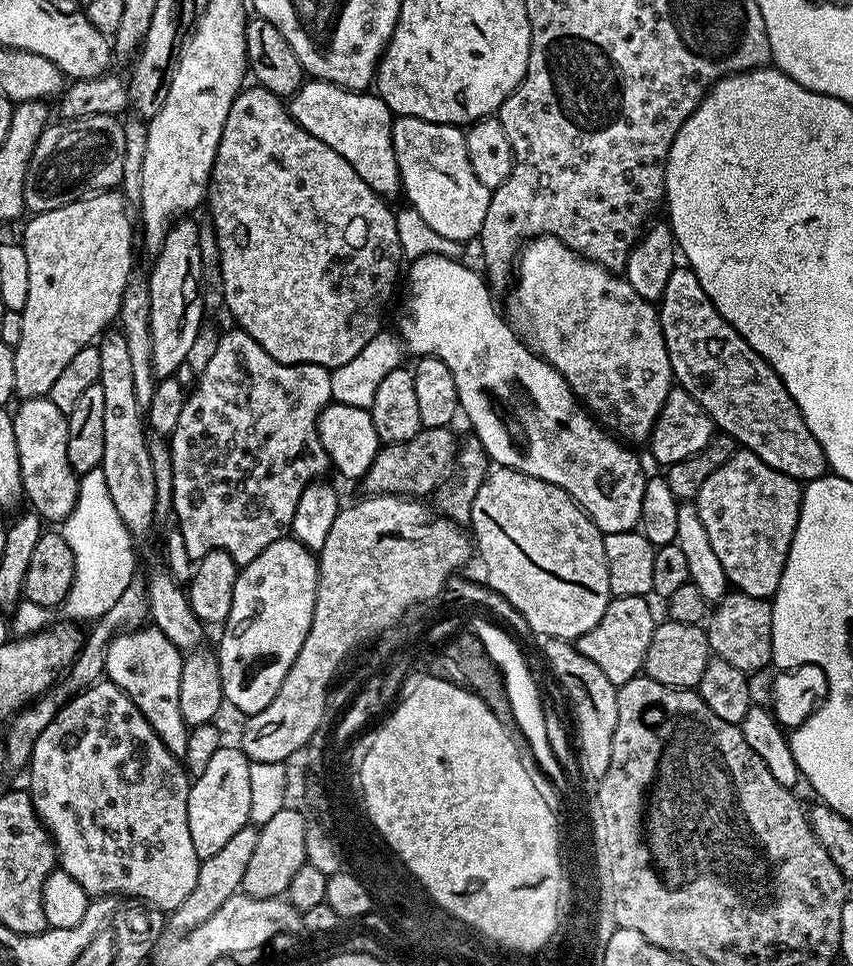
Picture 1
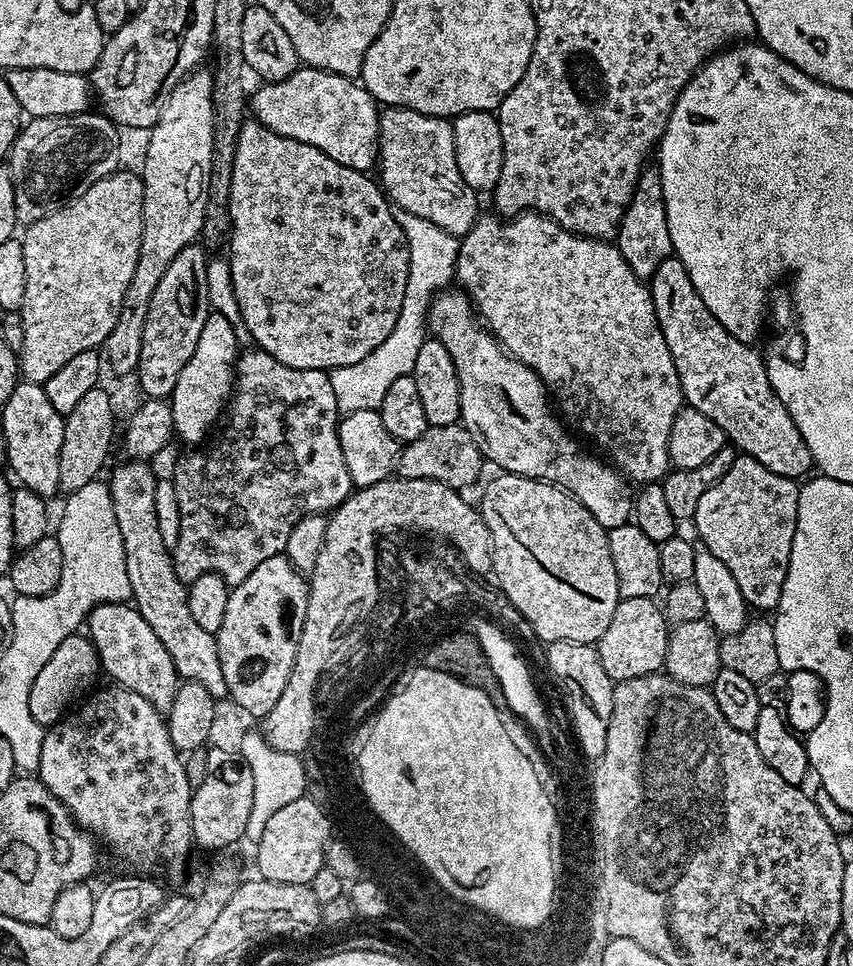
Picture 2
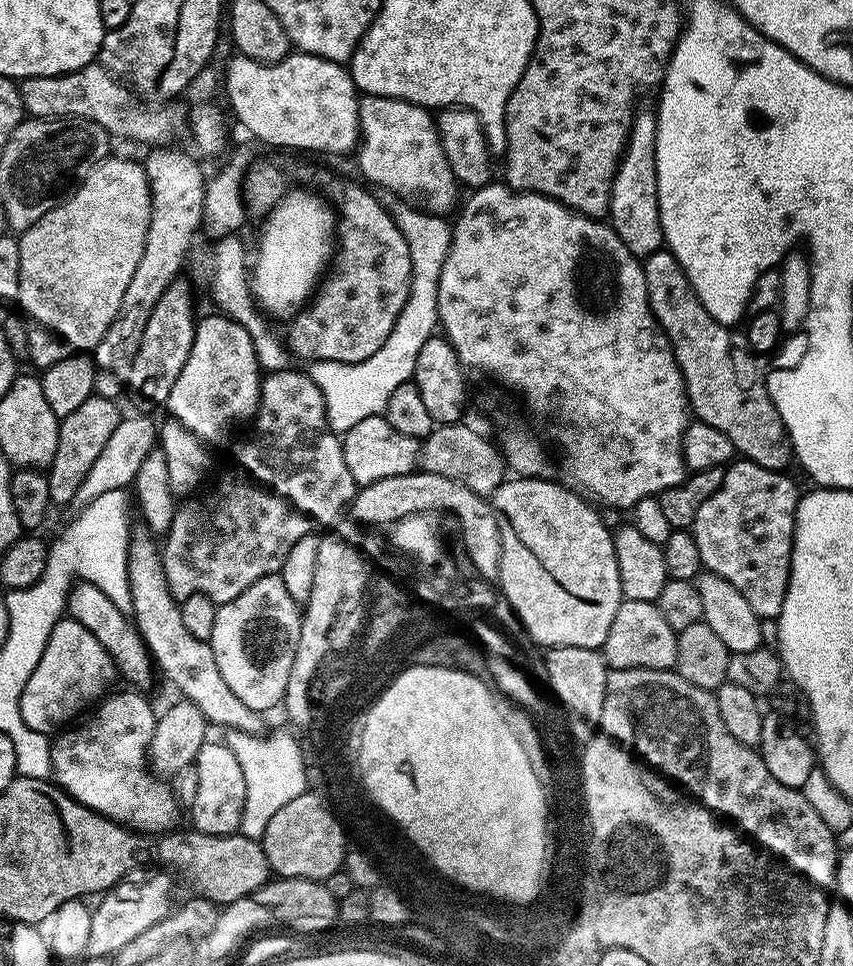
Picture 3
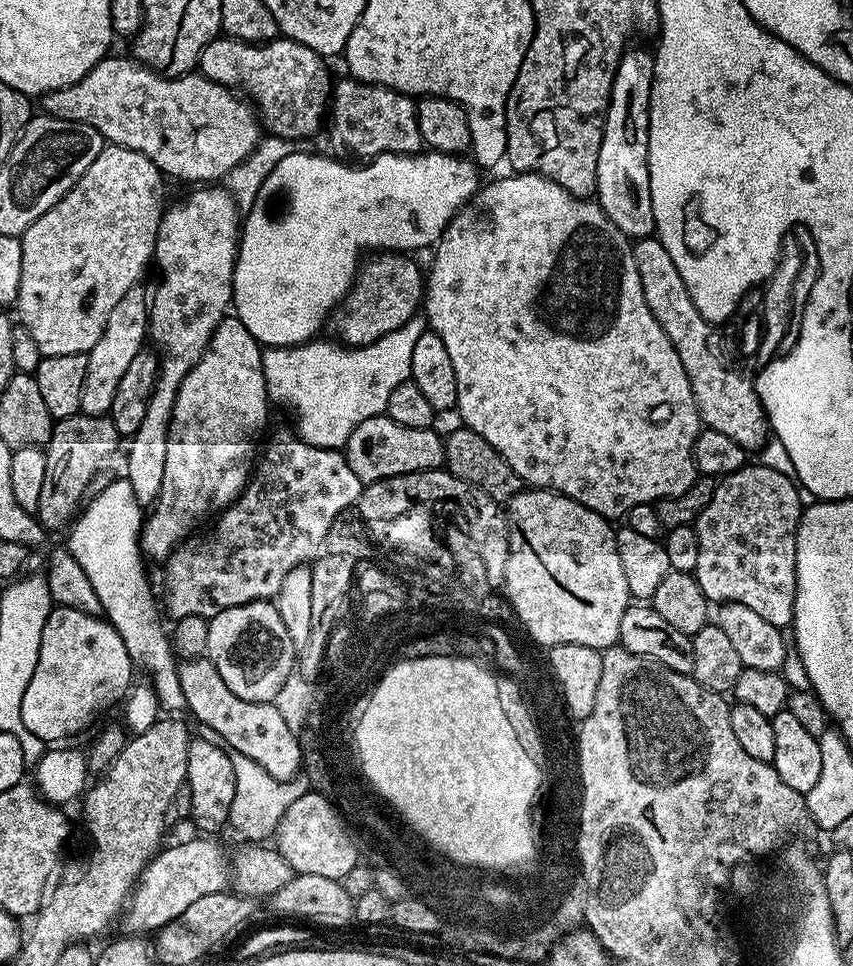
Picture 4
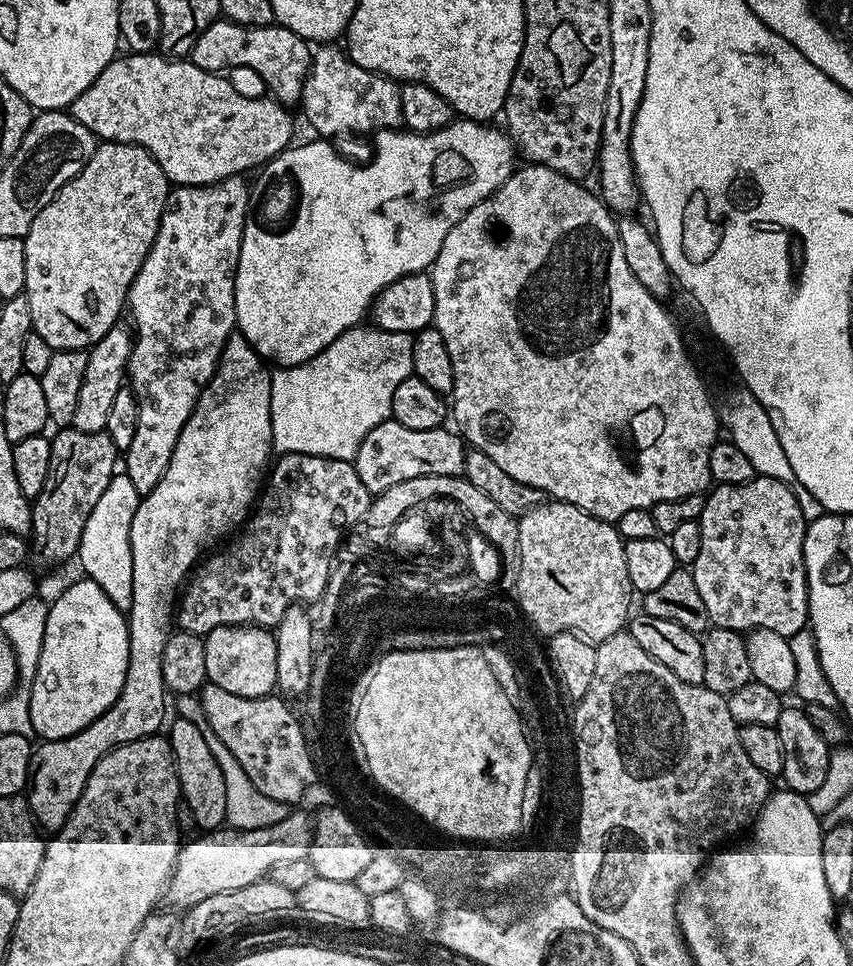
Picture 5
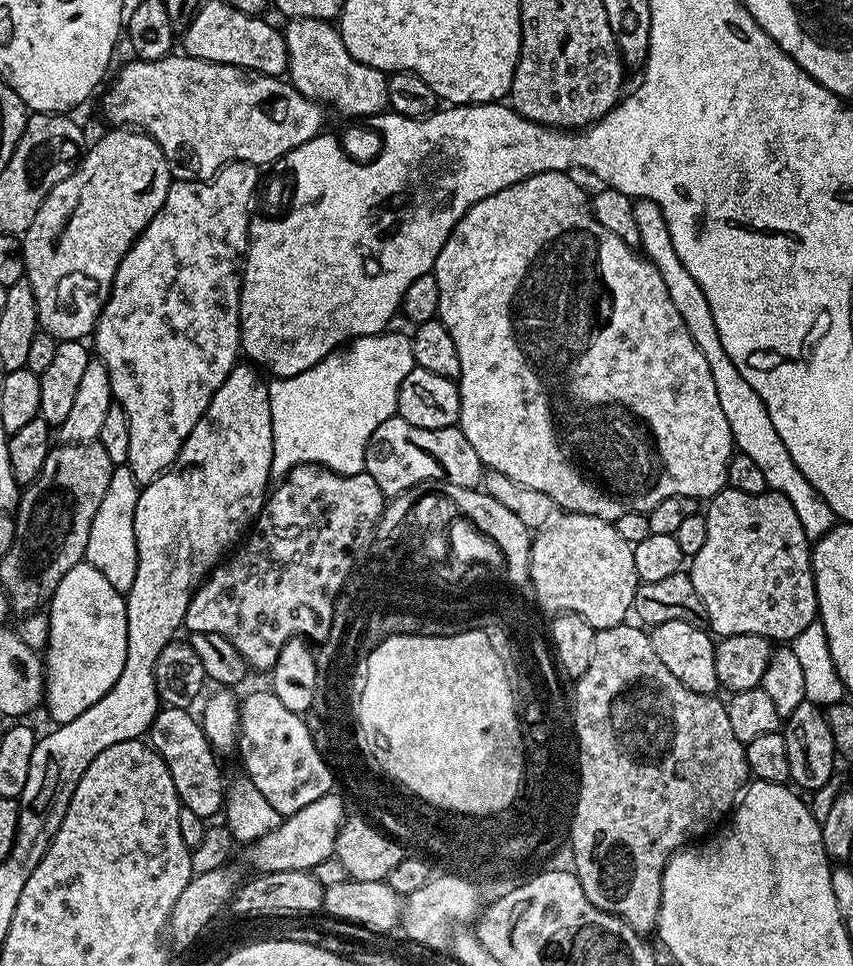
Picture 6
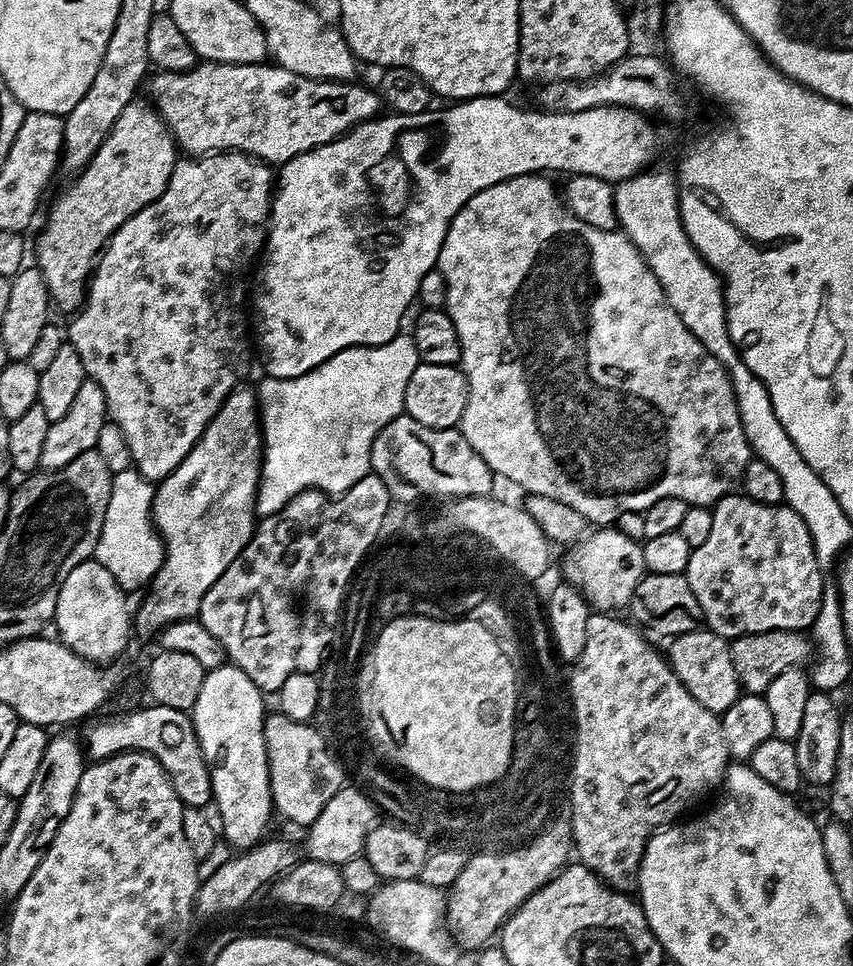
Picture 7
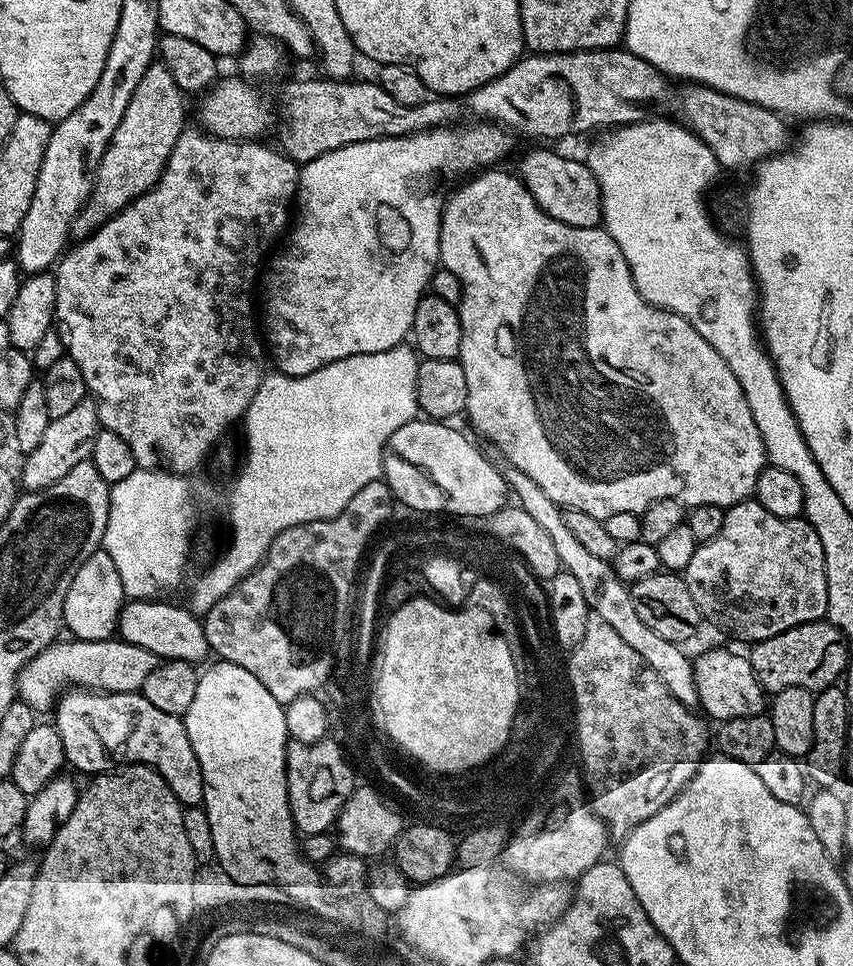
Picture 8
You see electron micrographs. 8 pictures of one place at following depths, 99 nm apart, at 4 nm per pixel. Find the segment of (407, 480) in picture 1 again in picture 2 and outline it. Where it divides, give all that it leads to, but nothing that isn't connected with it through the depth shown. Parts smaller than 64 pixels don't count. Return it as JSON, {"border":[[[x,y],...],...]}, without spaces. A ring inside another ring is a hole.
{"border":[[[457,422],[450,426],[430,426],[418,438],[407,441],[401,447],[399,456],[396,457],[395,475],[399,478],[426,478],[434,482],[442,482],[446,486],[457,490],[465,490],[480,476],[480,471],[486,465],[486,457],[474,438],[464,429],[463,423]]]}

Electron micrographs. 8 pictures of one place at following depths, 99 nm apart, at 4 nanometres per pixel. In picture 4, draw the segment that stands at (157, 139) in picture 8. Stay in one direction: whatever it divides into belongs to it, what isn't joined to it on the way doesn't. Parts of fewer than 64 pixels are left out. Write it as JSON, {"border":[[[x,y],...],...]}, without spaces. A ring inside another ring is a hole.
{"border":[[[108,144],[100,151],[98,158],[94,158],[94,162],[90,162],[90,170],[86,170],[86,174],[82,174],[82,178],[78,178],[76,185],[54,206],[50,206],[50,210],[46,210],[46,214],[42,214],[42,218],[38,218],[38,222],[34,222],[25,230],[24,235],[20,237],[22,242],[22,286],[18,290],[14,308],[15,311],[20,311],[21,321],[19,320],[19,323],[22,328],[22,323],[24,323],[24,328],[28,331],[28,336],[32,339],[32,344],[37,348],[40,356],[88,352],[94,346],[94,342],[98,342],[98,338],[102,338],[102,334],[106,330],[106,318],[110,318],[110,310],[114,310],[114,306],[118,306],[118,302],[122,302],[122,298],[130,289],[141,283],[140,275],[147,270],[148,264],[150,268],[153,263],[158,226],[166,211],[164,183],[166,183],[165,177],[160,169],[154,166],[154,162],[150,162],[150,158],[146,158],[146,154],[124,148],[121,144]]]}

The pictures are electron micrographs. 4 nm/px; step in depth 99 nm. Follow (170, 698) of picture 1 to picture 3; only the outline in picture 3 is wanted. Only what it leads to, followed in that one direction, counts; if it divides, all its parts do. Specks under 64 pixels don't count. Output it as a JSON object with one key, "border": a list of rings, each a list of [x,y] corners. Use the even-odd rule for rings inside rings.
{"border":[[[77,582],[67,593],[66,612],[71,619],[86,626],[86,630],[90,630],[90,634],[94,634],[94,638],[98,638],[98,642],[102,642],[102,646],[108,651],[112,661],[116,663],[117,673],[121,677],[125,676],[132,683],[129,685],[133,689],[148,690],[144,688],[148,688],[152,684],[154,659],[147,645],[144,644],[144,639],[140,637],[140,631],[136,629],[135,623],[125,609],[114,606],[114,602],[110,602],[110,598],[106,598],[106,594],[102,594],[102,590],[98,590],[98,586]]]}

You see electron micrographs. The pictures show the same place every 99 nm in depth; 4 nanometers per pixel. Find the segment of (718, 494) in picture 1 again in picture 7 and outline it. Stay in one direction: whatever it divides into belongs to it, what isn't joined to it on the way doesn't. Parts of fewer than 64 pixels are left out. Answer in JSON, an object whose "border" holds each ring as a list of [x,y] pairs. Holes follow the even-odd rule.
{"border":[[[729,494],[711,505],[714,523],[706,542],[692,549],[687,577],[698,606],[702,606],[704,624],[725,638],[749,636],[770,630],[804,632],[811,629],[824,602],[826,581],[814,550],[806,522],[787,504],[763,504],[743,494]]]}

